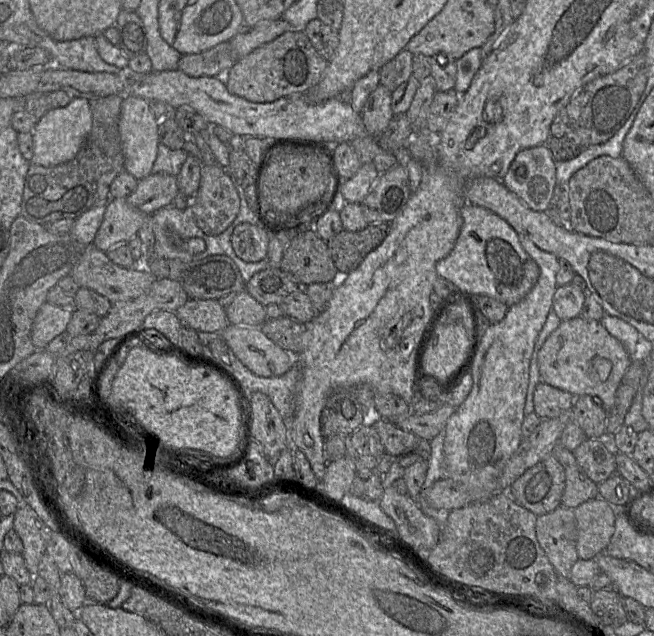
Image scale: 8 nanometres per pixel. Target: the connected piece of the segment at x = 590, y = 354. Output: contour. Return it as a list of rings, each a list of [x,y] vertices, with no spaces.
[[[581,316],[561,321],[539,350],[537,360],[542,382],[567,391],[574,397],[598,397],[607,412],[613,407],[616,391],[632,363],[625,347],[600,321],[586,320]]]

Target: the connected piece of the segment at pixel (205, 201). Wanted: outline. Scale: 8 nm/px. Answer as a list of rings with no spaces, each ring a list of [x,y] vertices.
[[[202,164],[200,185],[196,195],[191,199],[190,205],[192,206],[197,226],[206,235],[218,236],[223,233],[234,222],[240,209],[240,198],[234,180],[228,174],[228,167],[223,169],[218,164]]]

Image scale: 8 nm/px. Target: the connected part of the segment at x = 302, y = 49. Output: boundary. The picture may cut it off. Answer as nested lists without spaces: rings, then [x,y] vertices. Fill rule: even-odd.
[[[290,29],[237,59],[223,78],[232,94],[255,103],[271,103],[286,96],[305,96],[318,84],[327,65],[303,30]]]

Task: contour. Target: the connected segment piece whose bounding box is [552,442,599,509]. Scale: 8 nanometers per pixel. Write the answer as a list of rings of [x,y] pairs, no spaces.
[[[558,442],[552,455],[561,463],[566,476],[562,506],[575,509],[583,502],[599,496],[598,484],[586,475],[572,451]]]

